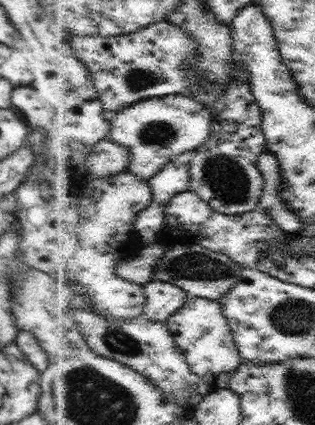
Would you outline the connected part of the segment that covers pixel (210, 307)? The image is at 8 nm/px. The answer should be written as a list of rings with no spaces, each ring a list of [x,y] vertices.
[[[190,296],[190,301],[168,322],[193,371],[208,382],[217,384],[219,388],[228,388],[233,375],[238,373],[243,365],[244,358],[236,342],[233,327],[226,317],[222,301]]]

